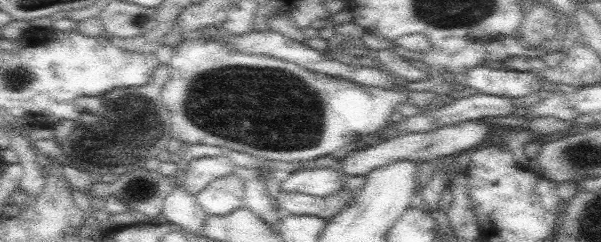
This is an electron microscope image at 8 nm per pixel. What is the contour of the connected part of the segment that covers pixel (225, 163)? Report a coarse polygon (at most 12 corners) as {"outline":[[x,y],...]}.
{"outline":[[226,155],[184,164],[180,178],[197,195],[214,179],[234,172]]}

